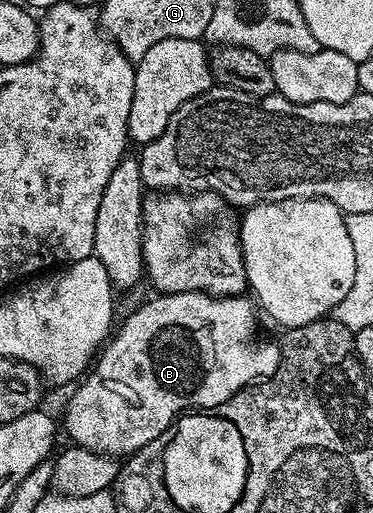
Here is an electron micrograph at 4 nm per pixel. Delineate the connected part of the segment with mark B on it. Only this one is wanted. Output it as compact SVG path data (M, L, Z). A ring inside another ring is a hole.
M202 292L157 293L152 297L156 298L142 303L120 327L115 327L94 365L75 387L64 410L64 422L62 418L63 433L65 430L75 445L109 456L134 454L150 440L163 438L181 414L193 408L221 406L238 391L271 378L280 367L279 345L275 341L256 342L258 310L251 297L221 298Z

